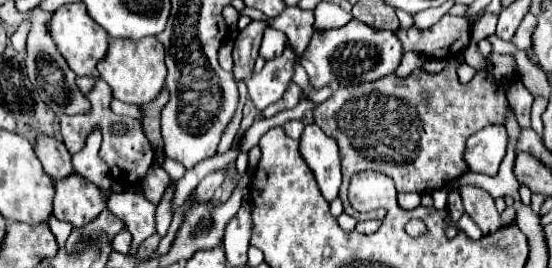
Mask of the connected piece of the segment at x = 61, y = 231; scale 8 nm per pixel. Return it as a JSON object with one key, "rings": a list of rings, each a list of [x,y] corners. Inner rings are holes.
{"rings":[[[53,215],[49,217],[49,227],[51,227],[51,231],[53,231],[53,235],[55,235],[55,239],[57,239],[59,245],[63,245],[63,243],[67,241],[67,235],[69,235],[71,229],[73,229],[71,223],[67,223],[67,221],[59,221],[59,219],[53,219]]]}

